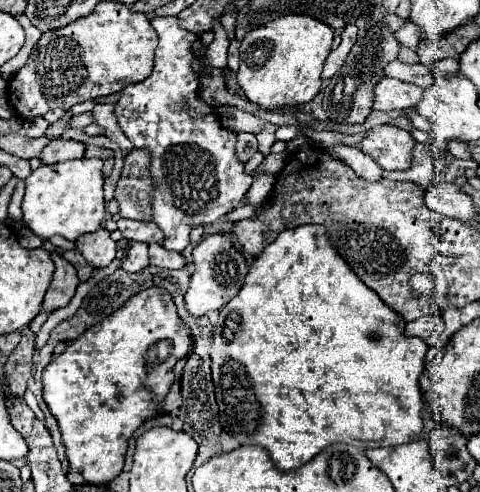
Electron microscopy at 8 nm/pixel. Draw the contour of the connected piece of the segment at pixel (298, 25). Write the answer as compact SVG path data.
M300 13L280 15L260 27L252 27L240 43L240 69L236 73L240 89L264 109L312 101L322 85L320 75L330 53L332 37L334 29L330 25Z

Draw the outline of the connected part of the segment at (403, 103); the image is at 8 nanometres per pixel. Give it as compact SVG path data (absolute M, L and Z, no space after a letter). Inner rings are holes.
M384 77L384 79L380 79L380 83L374 89L372 109L392 111L392 109L416 107L422 91L424 89L418 85L412 85L412 83L406 83L400 79L392 79L392 77Z

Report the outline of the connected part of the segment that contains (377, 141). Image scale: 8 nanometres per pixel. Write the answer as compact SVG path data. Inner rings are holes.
M384 123L366 131L366 137L362 139L360 149L366 155L370 155L380 167L386 165L388 169L404 171L410 167L414 145L416 141L408 131L392 123Z

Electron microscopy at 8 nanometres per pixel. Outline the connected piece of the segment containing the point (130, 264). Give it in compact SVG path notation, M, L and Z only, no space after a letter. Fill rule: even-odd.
M132 243L128 253L122 257L122 267L130 273L142 271L148 265L148 245L146 243Z

